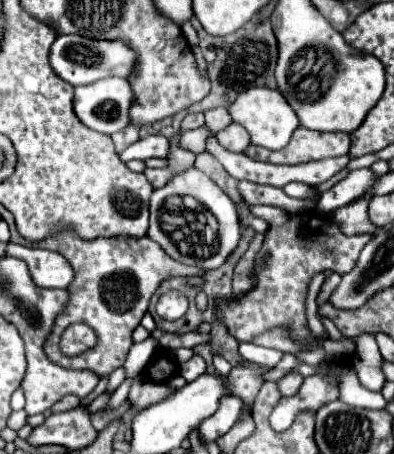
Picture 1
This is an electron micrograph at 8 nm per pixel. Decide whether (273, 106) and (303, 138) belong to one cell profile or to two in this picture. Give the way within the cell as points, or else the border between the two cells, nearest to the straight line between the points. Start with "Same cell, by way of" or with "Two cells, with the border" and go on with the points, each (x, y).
Two cells, with the border (251, 143), (254, 146), (267, 148), (271, 151), (282, 150), (282, 148), (285, 148), (290, 143), (294, 130), (296, 130), (296, 128), (300, 126)

